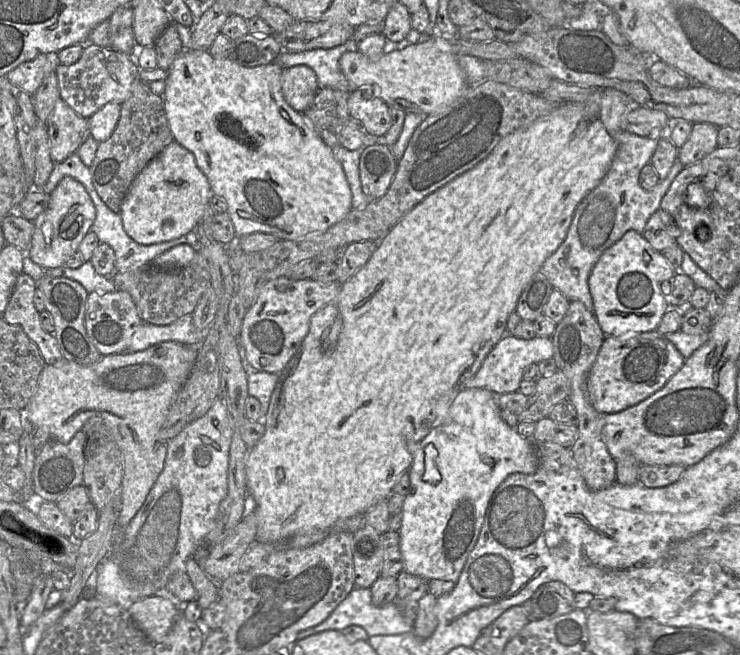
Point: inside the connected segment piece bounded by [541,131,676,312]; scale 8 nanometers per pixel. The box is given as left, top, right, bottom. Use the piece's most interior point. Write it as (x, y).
(618, 203)

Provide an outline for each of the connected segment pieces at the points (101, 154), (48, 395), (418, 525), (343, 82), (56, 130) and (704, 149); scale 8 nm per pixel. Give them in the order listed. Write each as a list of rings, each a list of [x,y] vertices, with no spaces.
[[[134,82],[130,98],[121,105],[116,129],[107,141],[99,143],[95,158],[89,167],[92,184],[110,210],[120,213],[121,204],[133,180],[173,141],[163,97],[154,94],[148,84]]]
[[[162,342],[135,353],[102,356],[100,361],[89,366],[61,359],[53,365],[45,365],[37,388],[23,410],[33,428],[46,427],[50,439],[62,444],[69,443],[90,418],[103,419],[123,456],[117,530],[122,531],[129,524],[163,470],[168,441],[158,440],[158,433],[192,372],[198,347]]]
[[[459,388],[448,409],[446,417],[443,420],[436,420],[430,432],[420,442],[408,470],[410,487],[408,493],[404,497],[401,512],[402,525],[399,530],[400,550],[404,562],[404,571],[425,579],[428,583],[428,591],[437,598],[451,592],[459,579],[470,552],[477,542],[487,506],[496,488],[512,473],[533,474],[537,469],[538,457],[535,442],[532,439],[522,437],[517,433],[516,427],[512,428],[503,421],[494,393],[490,390],[481,388]]]
[[[350,39],[342,45],[329,49],[316,48],[296,53],[281,51],[273,62],[283,69],[306,65],[315,72],[319,89],[333,88],[349,92],[351,84],[340,69],[339,59],[343,53],[357,50],[357,43]]]
[[[61,98],[47,121],[48,135],[50,139],[50,155],[54,163],[65,161],[70,155],[77,154],[80,146],[90,137],[88,119],[79,116]]]
[[[697,122],[692,124],[688,139],[677,153],[677,159],[684,167],[701,160],[718,146],[718,128],[711,123]]]

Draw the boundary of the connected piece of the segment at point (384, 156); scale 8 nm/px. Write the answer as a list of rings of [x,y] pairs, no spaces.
[[[375,144],[363,149],[359,160],[361,187],[368,202],[381,198],[390,187],[397,171],[398,161],[391,147]]]

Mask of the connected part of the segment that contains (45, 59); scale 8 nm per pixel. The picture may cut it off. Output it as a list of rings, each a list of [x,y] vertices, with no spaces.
[[[57,53],[40,54],[34,60],[24,62],[7,74],[7,79],[30,96],[41,86],[44,78],[60,65]]]

